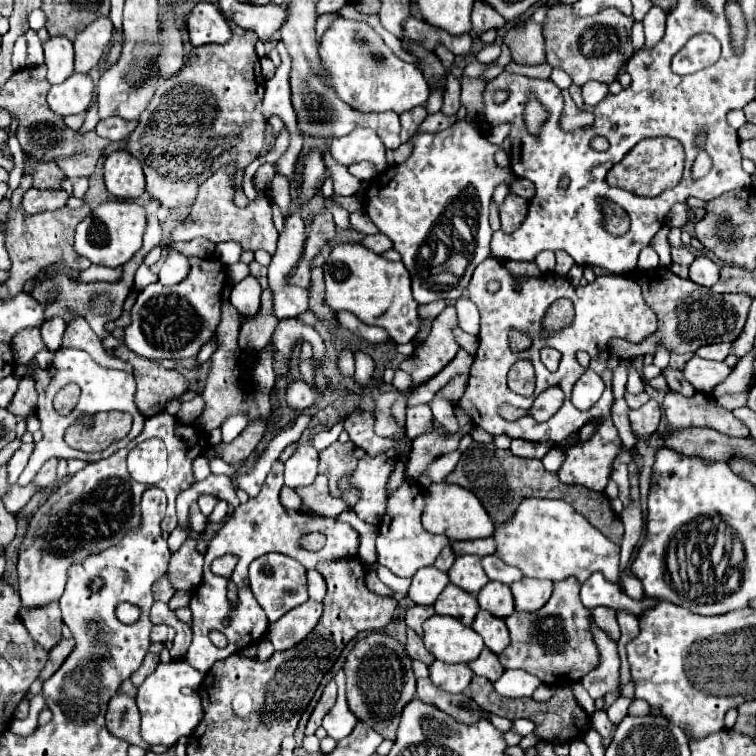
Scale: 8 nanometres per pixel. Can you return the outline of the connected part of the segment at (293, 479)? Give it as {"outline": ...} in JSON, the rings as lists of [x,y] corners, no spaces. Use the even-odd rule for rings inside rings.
{"outline":[[[300,444],[284,464],[284,484],[290,488],[308,486],[318,474],[318,450],[312,444]]]}

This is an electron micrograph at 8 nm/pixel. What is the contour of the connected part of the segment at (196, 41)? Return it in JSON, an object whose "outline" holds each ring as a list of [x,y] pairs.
{"outline":[[[198,2],[194,6],[188,18],[188,32],[194,46],[224,44],[232,36],[232,30],[224,14],[212,2]]]}

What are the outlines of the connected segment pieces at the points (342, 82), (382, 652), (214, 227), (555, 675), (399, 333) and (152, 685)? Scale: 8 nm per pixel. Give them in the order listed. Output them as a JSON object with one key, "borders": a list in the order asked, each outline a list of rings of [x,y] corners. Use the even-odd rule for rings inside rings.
{"borders":[[[[338,16],[330,24],[330,28],[324,32],[318,56],[324,64],[322,66],[322,70],[324,70],[322,82],[326,84],[326,72],[328,72],[328,86],[332,86],[336,96],[342,98],[342,102],[352,106],[354,110],[360,110],[360,112],[388,112],[388,110],[394,110],[396,114],[402,114],[402,112],[412,110],[416,106],[424,106],[428,96],[430,96],[430,86],[428,86],[424,74],[420,72],[420,68],[402,62],[366,22],[346,20],[346,18]]],[[[372,632],[358,640],[344,664],[346,674],[346,698],[348,708],[356,714],[360,722],[374,728],[384,740],[394,740],[402,708],[416,694],[416,678],[412,672],[412,660],[406,656],[404,646],[380,632]]],[[[228,168],[218,170],[214,176],[210,176],[202,186],[196,196],[196,202],[192,206],[190,218],[186,218],[174,232],[172,232],[172,242],[178,240],[192,240],[192,238],[208,238],[212,242],[228,242],[236,240],[242,244],[244,250],[266,250],[274,254],[276,242],[278,242],[278,230],[274,228],[272,222],[272,208],[270,202],[264,196],[258,196],[254,202],[250,202],[248,208],[238,208],[232,204],[234,190],[242,186],[242,174],[238,172],[236,178],[230,178]]],[[[576,578],[554,582],[548,604],[538,614],[512,614],[506,620],[510,646],[498,656],[504,668],[522,668],[538,676],[548,686],[566,686],[568,678],[580,682],[598,666],[600,654],[592,638],[592,612],[580,602],[580,584]]],[[[338,244],[324,264],[324,302],[332,310],[348,310],[364,324],[380,326],[394,344],[410,342],[418,332],[418,302],[412,298],[410,274],[402,262],[390,262],[362,244]]],[[[172,660],[168,664],[160,664],[146,682],[138,688],[138,710],[142,714],[142,730],[140,736],[150,745],[170,746],[182,736],[190,734],[194,726],[202,720],[202,704],[196,694],[184,696],[182,686],[198,687],[205,674],[196,672],[186,660]]]]}

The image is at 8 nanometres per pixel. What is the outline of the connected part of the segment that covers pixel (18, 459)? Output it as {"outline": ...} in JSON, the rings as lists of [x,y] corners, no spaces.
{"outline":[[[22,444],[20,450],[16,450],[16,454],[12,456],[12,460],[8,462],[8,482],[10,482],[10,484],[16,484],[20,472],[22,472],[22,470],[26,468],[26,464],[28,464],[28,458],[30,458],[32,450],[34,450],[34,444]]]}

